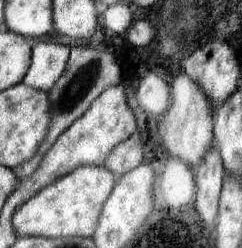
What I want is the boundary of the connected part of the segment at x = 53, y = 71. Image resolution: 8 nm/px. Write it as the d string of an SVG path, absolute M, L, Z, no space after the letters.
M33 36L27 38L32 38L32 64L24 84L48 94L66 68L70 48L56 42L38 42Z

